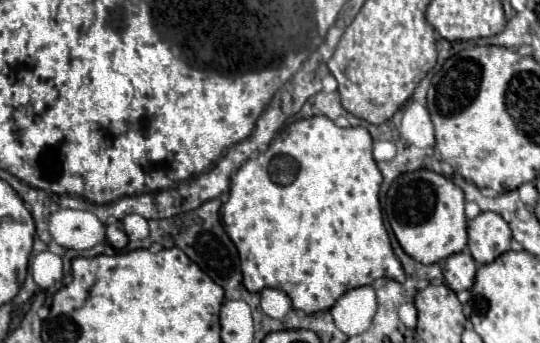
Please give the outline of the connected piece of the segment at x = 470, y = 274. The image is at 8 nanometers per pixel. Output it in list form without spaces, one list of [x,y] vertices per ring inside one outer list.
[[[466,251],[450,255],[448,259],[444,259],[442,271],[444,271],[444,279],[446,279],[448,287],[456,293],[462,289],[470,289],[474,285],[476,263],[474,263],[472,255]]]

